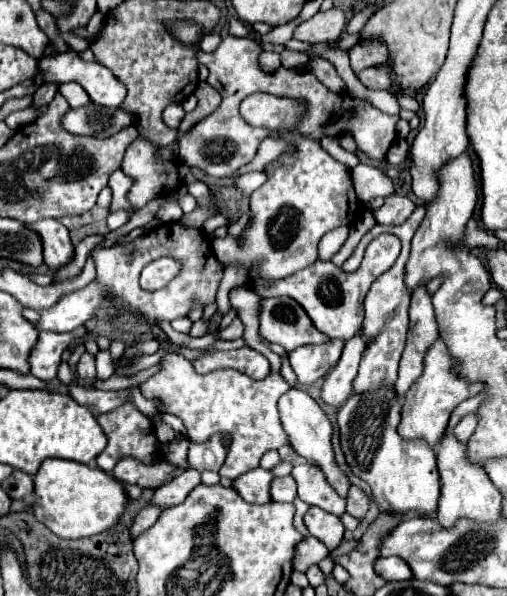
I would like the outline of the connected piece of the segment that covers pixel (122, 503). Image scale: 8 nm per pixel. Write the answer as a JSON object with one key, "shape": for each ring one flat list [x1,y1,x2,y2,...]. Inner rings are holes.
{"shape":[[48,458,34,474,34,516,58,538,88,538,106,532,124,512,128,496,118,480,100,468,90,468,72,460]]}

